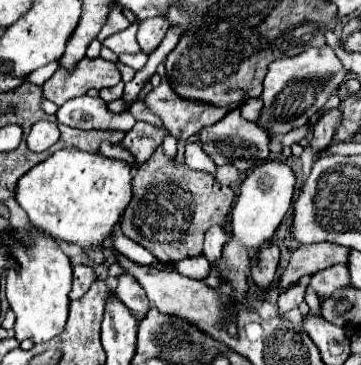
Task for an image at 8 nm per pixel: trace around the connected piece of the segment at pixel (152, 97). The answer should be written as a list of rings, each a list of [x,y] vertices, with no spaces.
[[[162,81],[156,89],[152,89],[152,91],[146,95],[144,101],[146,101],[146,105],[152,109],[152,113],[156,113],[156,115],[164,121],[166,129],[170,131],[170,135],[176,137],[178,149],[175,157],[176,165],[185,164],[184,151],[188,137],[196,135],[200,129],[204,129],[204,127],[208,127],[208,125],[214,125],[214,123],[220,121],[226,113],[230,113],[230,111],[234,111],[234,109],[238,109],[238,107],[242,107],[242,105],[246,103],[246,101],[238,101],[238,103],[234,103],[234,105],[216,107],[216,105],[200,103],[200,101],[188,101],[188,99],[184,99],[184,97],[178,97],[178,93],[174,93],[174,91],[168,87],[166,81]]]

